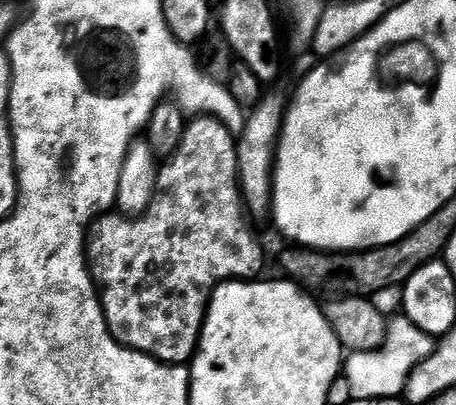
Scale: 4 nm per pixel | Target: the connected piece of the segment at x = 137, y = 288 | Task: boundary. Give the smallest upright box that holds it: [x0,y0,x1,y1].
[86,118,264,366]

